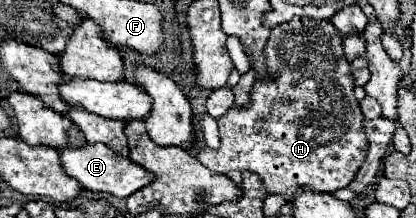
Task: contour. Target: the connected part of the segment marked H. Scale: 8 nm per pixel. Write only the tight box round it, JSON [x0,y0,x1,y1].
[198,19,366,201]

